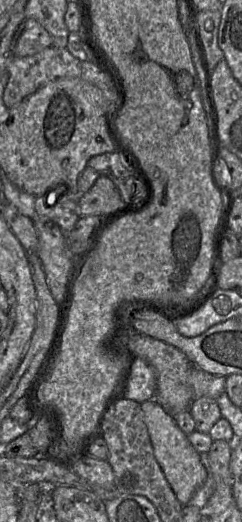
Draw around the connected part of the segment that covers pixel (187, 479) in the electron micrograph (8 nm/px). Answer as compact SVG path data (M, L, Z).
M155 400L141 403L141 409L144 414L155 459L178 501L183 506L188 505L195 492L207 479L207 472L201 462L200 454L193 448L187 439L187 435L179 429L174 418L167 414Z

